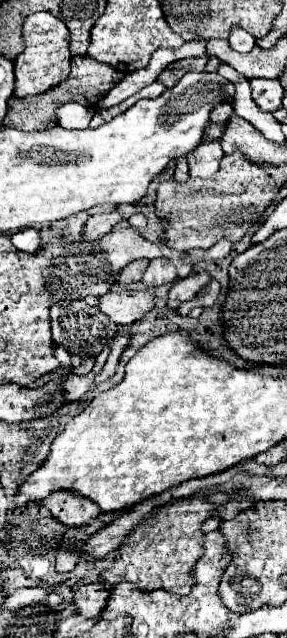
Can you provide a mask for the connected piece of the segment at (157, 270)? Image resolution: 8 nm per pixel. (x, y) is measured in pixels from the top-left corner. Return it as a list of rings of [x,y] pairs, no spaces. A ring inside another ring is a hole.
[[[152,259],[144,277],[142,277],[142,283],[146,287],[156,287],[156,285],[166,285],[166,283],[174,283],[176,281],[176,269],[172,265],[170,259]]]

